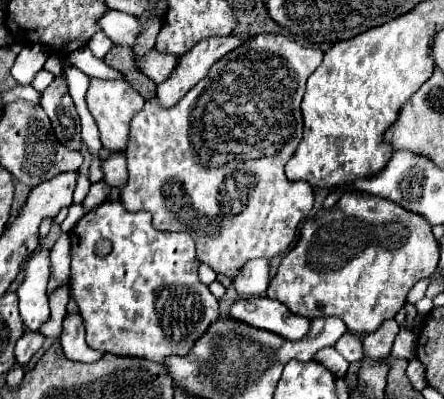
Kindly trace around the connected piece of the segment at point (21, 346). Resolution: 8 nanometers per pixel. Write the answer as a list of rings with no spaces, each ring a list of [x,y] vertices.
[[[26,331],[26,333],[20,337],[20,341],[16,343],[16,359],[18,359],[18,363],[28,365],[28,361],[30,361],[32,355],[42,347],[42,343],[44,343],[44,335],[42,335],[40,331],[36,331],[36,333]]]

